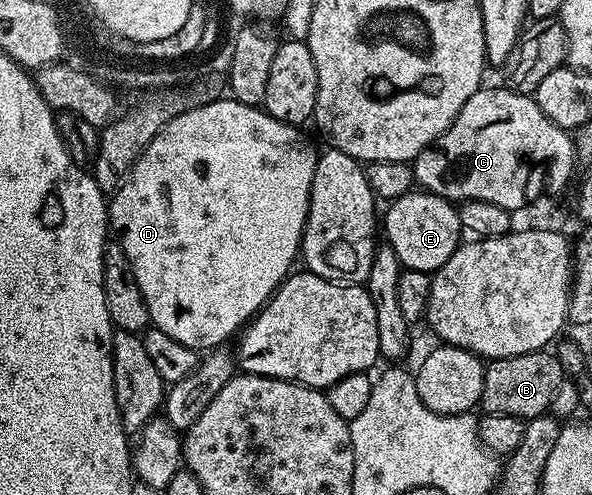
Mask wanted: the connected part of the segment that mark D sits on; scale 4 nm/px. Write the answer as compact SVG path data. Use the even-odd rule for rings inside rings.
M218 98L209 104L198 104L195 108L180 112L175 119L167 121L159 134L155 134L125 181L117 187L108 201L109 222L115 233L116 243L121 244L127 258L131 258L131 270L135 270L135 282L139 282L139 290L143 290L152 327L163 330L163 334L171 334L175 342L183 342L183 346L188 348L213 350L224 345L228 336L236 337L269 303L269 297L281 287L286 276L290 275L294 267L293 259L298 259L301 236L305 233L305 219L309 213L311 182L315 178L319 152L318 149L313 149L312 142L300 131L300 127L277 121L260 107L241 104L232 98Z

